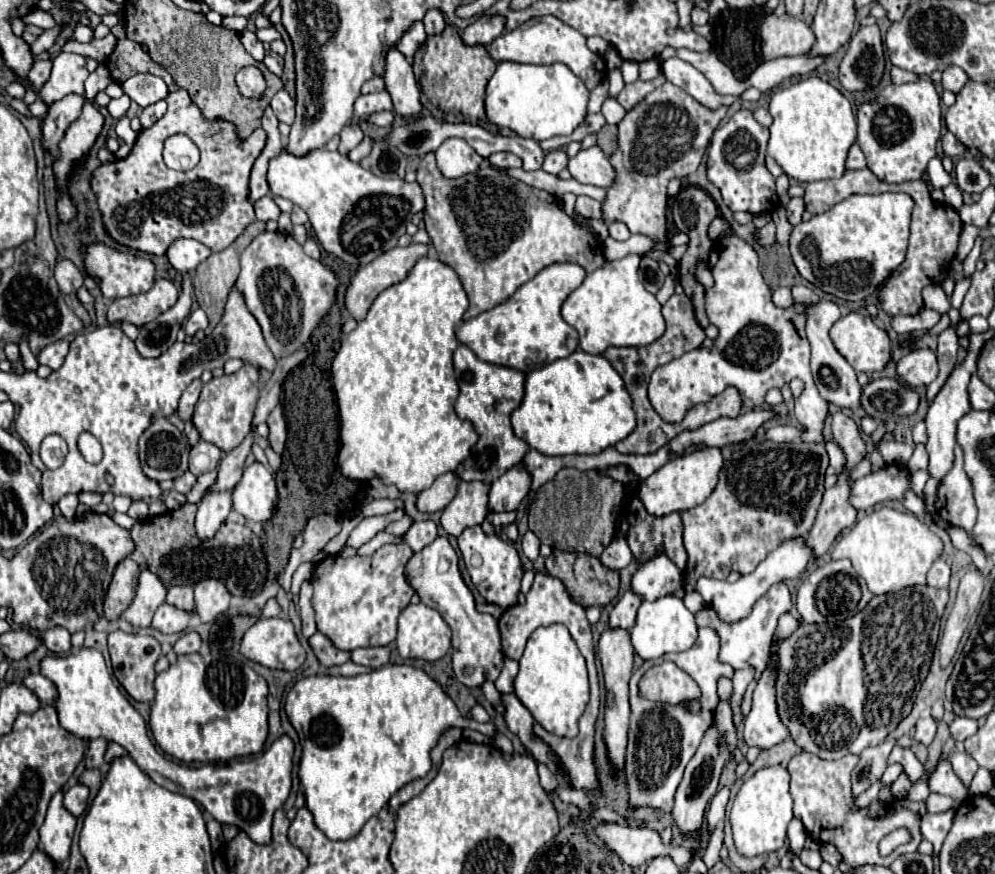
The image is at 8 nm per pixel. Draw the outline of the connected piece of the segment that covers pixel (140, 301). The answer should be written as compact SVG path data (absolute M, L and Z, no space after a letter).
M160 279L148 293L114 299L108 307L108 321L110 323L132 323L136 327L154 321L160 313L168 311L178 299L178 289L172 281Z

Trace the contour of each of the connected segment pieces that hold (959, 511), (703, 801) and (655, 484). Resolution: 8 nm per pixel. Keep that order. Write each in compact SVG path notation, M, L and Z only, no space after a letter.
M954 449L954 465L940 481L936 509L942 521L970 531L976 523L976 505L972 499L972 485L962 469L962 449Z
M712 721L710 729L704 733L704 739L702 739L698 751L694 753L694 757L686 765L682 783L678 785L678 791L676 791L672 819L678 823L678 827L686 835L692 835L694 831L700 829L706 805L710 803L712 795L718 791L718 781L720 781L720 775L722 775L722 767L726 765L728 757L730 757L730 749L728 749L728 745L724 745L724 737L720 737L720 731L716 729L716 721Z
M716 447L698 449L696 453L688 453L688 457L678 455L672 461L668 461L664 467L660 467L656 473L652 473L648 479L640 483L640 499L650 515L668 515L674 511L684 511L700 505L706 501L706 497L714 491L718 483L718 473L722 469L724 457L722 451Z

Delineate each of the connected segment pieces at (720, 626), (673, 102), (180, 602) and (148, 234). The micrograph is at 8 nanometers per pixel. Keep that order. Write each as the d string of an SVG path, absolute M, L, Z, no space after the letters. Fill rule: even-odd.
M776 583L772 585L752 607L752 613L736 623L726 623L720 621L718 613L712 607L704 607L696 613L696 623L702 627L712 627L716 629L716 633L720 635L720 661L732 665L734 669L748 669L754 667L756 675L760 677L760 673L766 669L768 663L768 653L770 653L770 645L772 645L772 635L778 623L778 617L788 613L792 607L792 597L790 591L786 587L786 583Z
M670 81L646 95L618 123L618 151L610 157L616 169L616 185L607 189L602 219L608 225L616 221L624 223L630 233L646 235L652 241L666 241L668 181L672 177L686 177L698 169L710 137L726 113L728 105L708 109Z
M174 585L168 589L168 599L170 605L192 611L194 609L194 597L192 597L192 585Z
M184 89L168 93L166 103L168 103L166 115L160 121L156 121L156 125L152 125L150 129L140 131L126 159L102 163L92 173L92 191L102 213L104 229L116 243L148 255L166 255L168 245L172 245L172 241L180 237L196 239L204 243L210 251L224 251L256 219L254 205L248 197L248 177L256 157L264 149L266 133L264 129L256 129L248 139L240 139L236 133L236 125L232 125L230 121L224 119L208 121ZM176 133L188 135L200 149L200 163L190 171L172 171L164 165L162 159L164 141Z

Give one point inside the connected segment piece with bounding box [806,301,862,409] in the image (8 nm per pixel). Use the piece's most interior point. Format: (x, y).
(836, 380)

